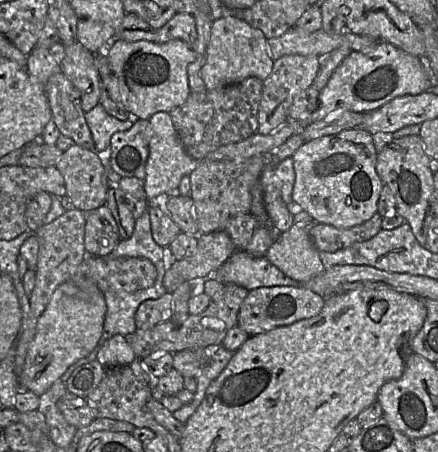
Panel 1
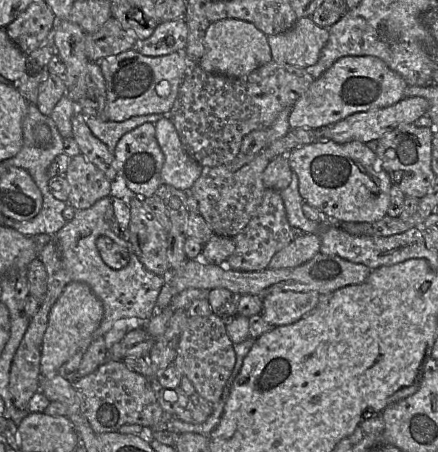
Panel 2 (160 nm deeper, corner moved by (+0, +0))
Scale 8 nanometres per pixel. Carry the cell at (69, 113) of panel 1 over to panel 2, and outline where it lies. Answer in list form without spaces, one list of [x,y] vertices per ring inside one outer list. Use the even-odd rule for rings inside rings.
[[[79,110],[72,117],[72,137],[81,153],[101,170],[107,179],[115,180],[118,174],[113,153],[109,151],[106,144],[93,135],[86,123],[85,115]]]

